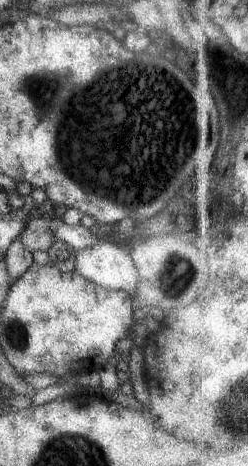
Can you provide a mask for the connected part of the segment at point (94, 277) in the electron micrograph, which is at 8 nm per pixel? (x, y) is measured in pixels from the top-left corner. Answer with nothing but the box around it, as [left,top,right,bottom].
[75,240,138,303]

